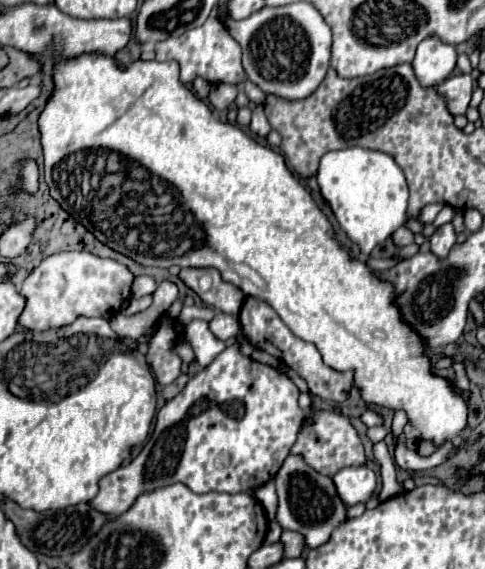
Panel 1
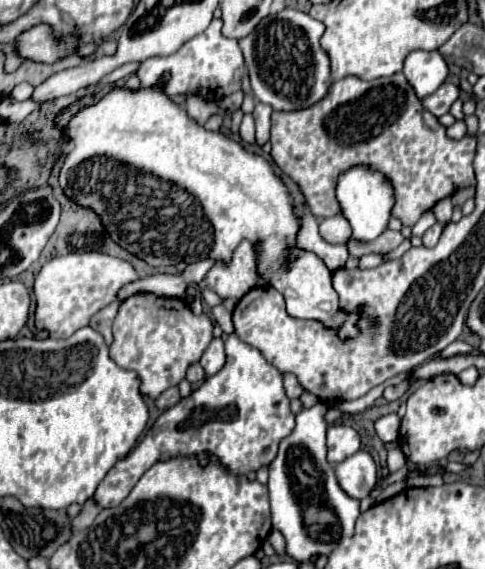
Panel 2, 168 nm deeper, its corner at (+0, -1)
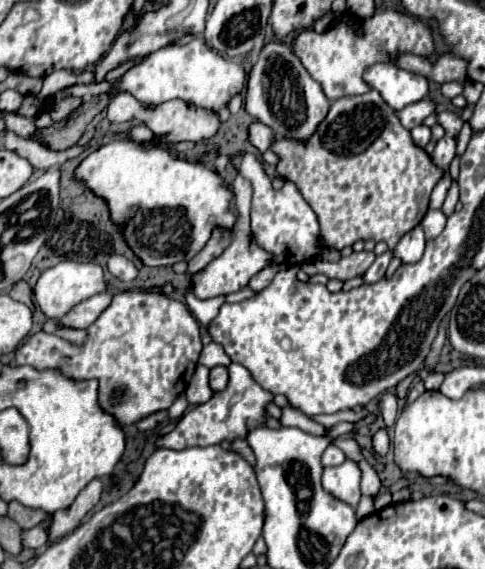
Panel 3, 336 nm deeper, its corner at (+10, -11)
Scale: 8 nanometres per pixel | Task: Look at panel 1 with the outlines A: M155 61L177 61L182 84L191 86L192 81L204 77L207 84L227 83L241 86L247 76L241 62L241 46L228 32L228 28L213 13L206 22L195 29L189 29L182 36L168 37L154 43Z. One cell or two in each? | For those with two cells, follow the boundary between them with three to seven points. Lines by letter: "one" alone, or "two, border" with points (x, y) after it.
A: one

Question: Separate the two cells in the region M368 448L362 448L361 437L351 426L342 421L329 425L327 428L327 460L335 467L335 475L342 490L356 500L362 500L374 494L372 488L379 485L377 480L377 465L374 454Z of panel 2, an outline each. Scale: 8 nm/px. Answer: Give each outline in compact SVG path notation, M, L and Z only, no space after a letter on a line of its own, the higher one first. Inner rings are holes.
M342 421L327 428L327 460L335 466L342 460L357 454L361 450L361 437L351 426Z
M361 448L357 454L352 454L334 466L342 490L359 501L374 494L372 488L379 485L374 454L368 452L372 453L368 448Z

